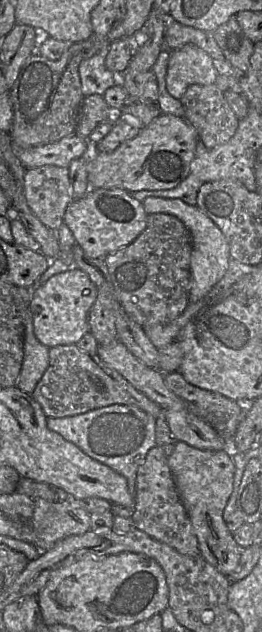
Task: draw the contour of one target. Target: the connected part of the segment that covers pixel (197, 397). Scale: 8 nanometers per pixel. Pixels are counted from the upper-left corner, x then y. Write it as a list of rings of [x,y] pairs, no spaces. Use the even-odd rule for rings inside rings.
[[[180,370],[164,374],[167,387],[183,399],[192,412],[211,425],[225,440],[233,439],[245,404],[189,383]]]

